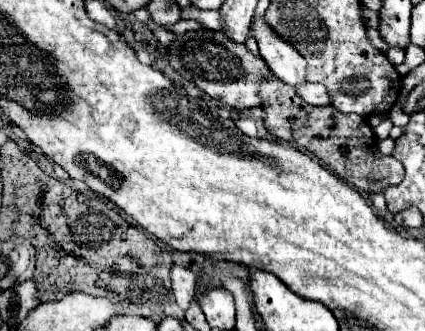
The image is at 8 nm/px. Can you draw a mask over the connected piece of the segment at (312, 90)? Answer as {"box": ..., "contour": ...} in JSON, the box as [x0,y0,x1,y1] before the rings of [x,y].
{"box":[296,84,330,106],"contour":[[[306,84],[304,88],[296,88],[296,92],[314,106],[330,106],[328,90],[322,84]]]}

